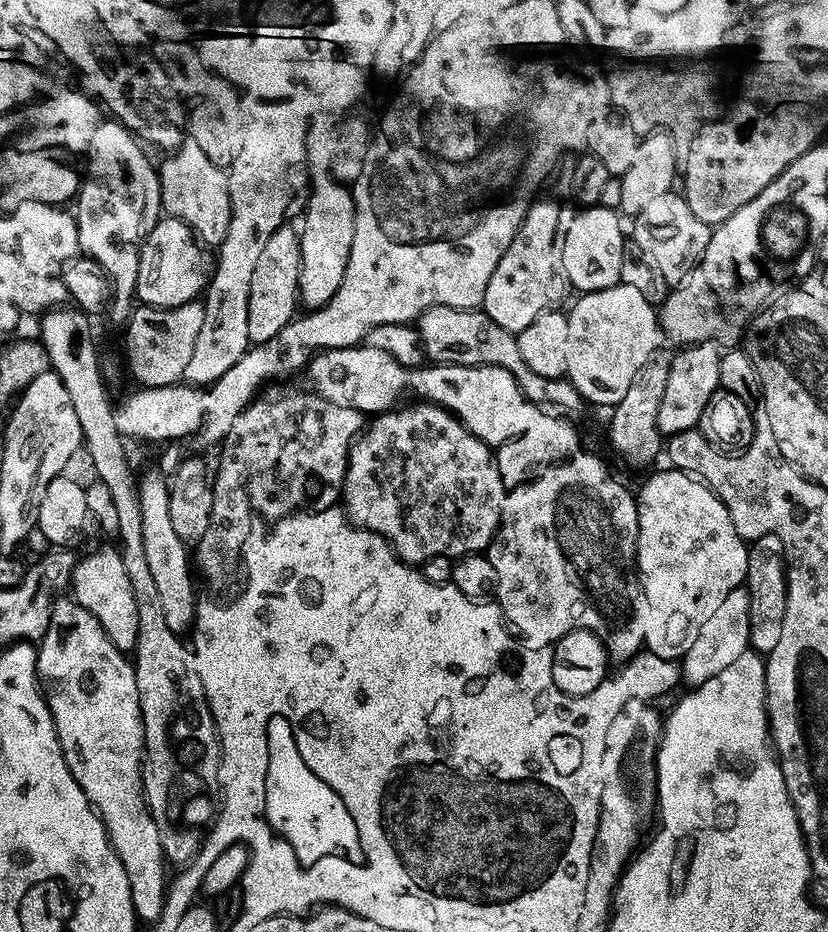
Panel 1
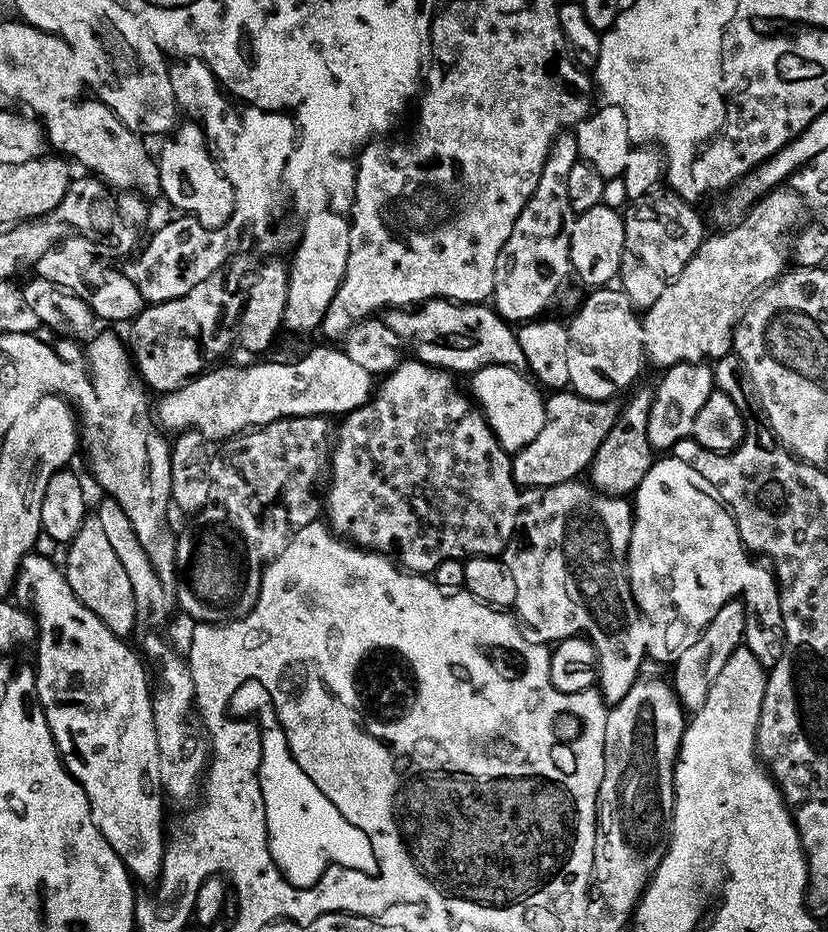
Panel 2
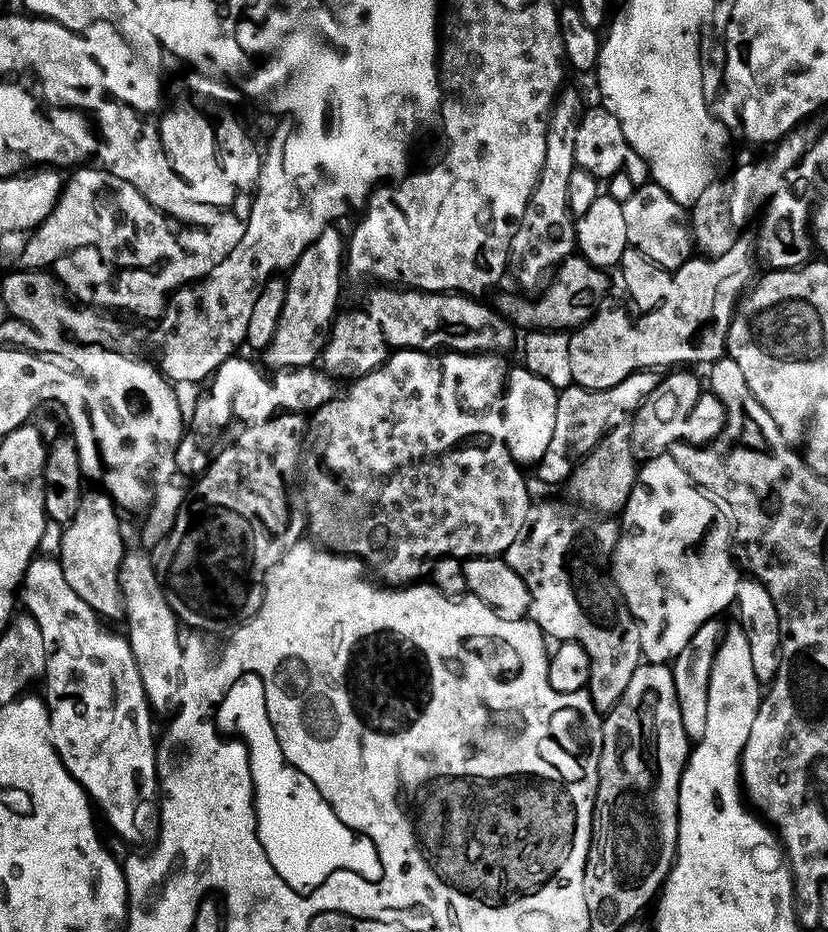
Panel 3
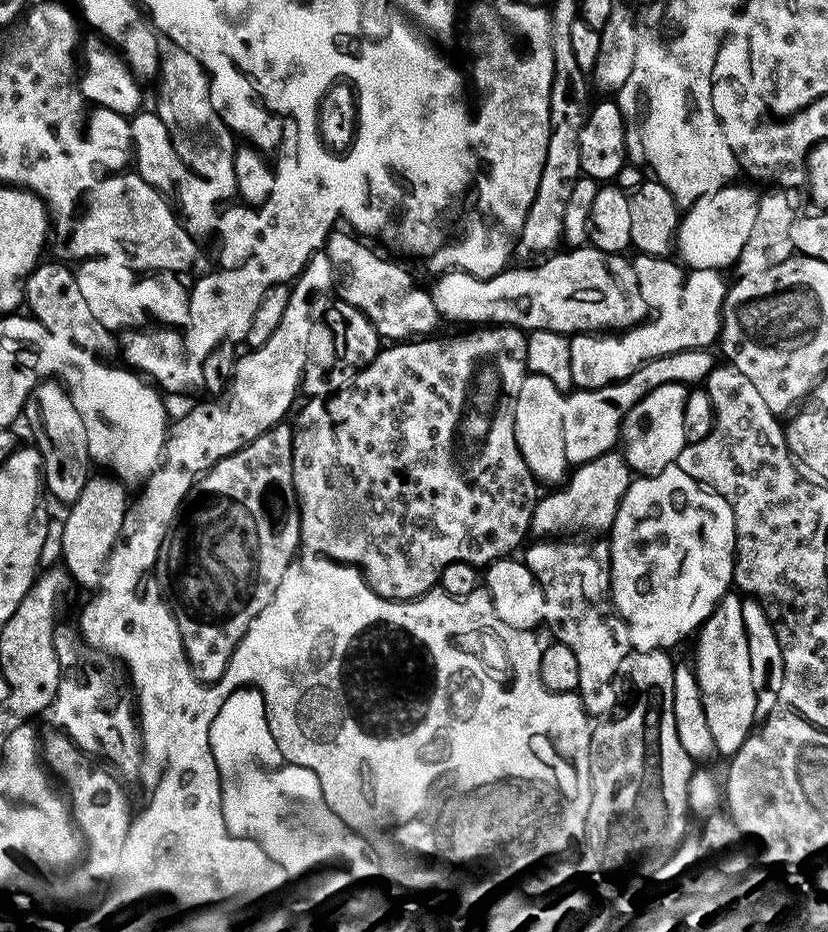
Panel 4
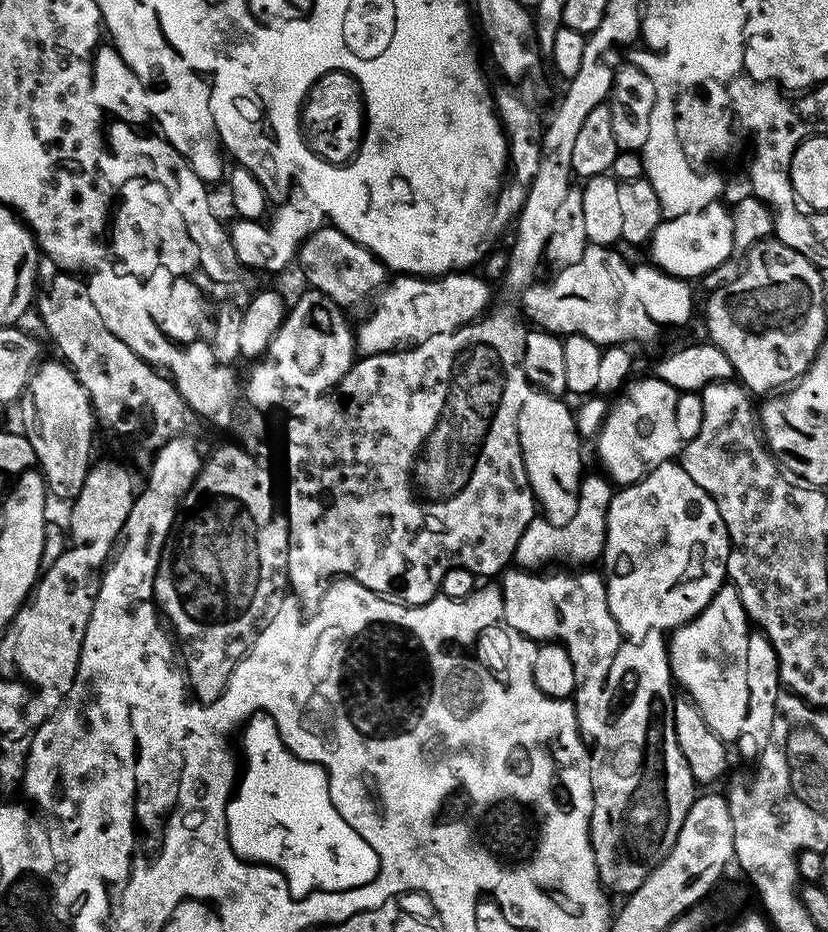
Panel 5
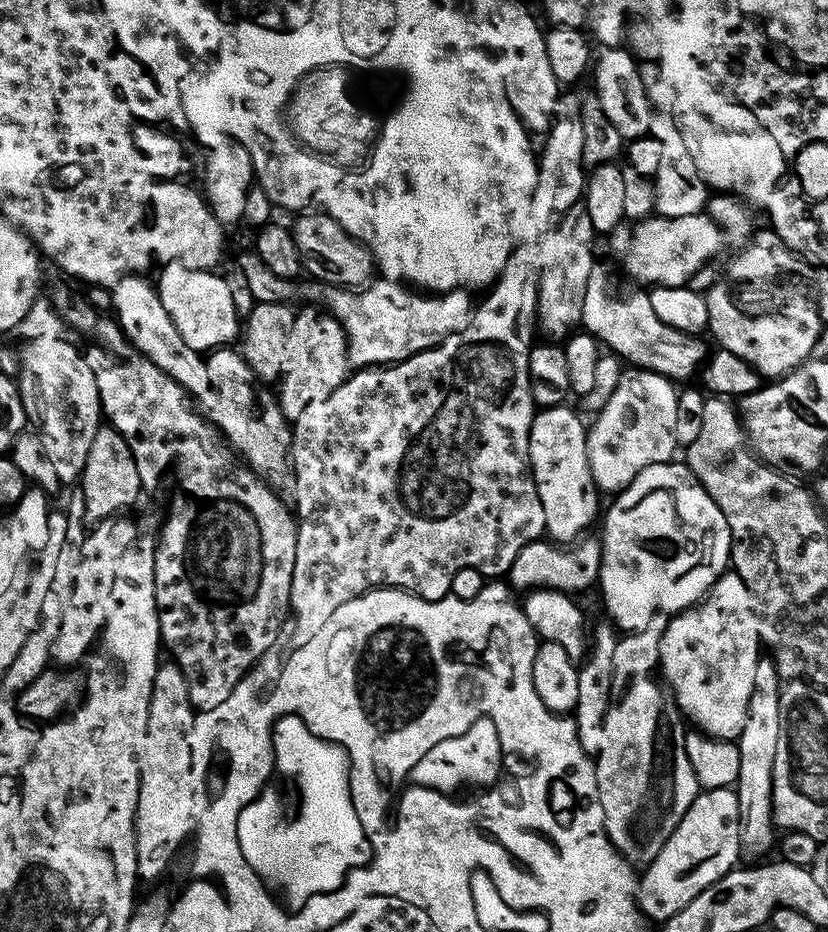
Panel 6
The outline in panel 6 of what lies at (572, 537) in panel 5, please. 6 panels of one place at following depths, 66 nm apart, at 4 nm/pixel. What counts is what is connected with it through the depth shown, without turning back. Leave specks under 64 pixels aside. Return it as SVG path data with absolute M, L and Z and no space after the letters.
M590 535L577 539L571 546L561 546L544 538L528 541L522 546L522 550L518 550L514 562L509 566L506 573L507 583L513 589L555 590L567 594L584 592L592 583L593 587L601 579L599 566L602 561L600 541L595 535Z

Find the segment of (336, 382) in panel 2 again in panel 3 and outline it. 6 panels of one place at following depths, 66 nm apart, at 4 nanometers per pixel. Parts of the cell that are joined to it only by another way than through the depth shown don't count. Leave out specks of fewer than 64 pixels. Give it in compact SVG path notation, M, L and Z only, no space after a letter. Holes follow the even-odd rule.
M241 356L228 357L213 373L212 388L206 400L207 406L198 406L194 410L195 418L212 431L226 427L233 412L246 426L263 427L280 410L313 411L333 399L333 379L323 371L310 366L285 370L274 375L265 374L257 364L254 365ZM264 374L266 376L264 376Z

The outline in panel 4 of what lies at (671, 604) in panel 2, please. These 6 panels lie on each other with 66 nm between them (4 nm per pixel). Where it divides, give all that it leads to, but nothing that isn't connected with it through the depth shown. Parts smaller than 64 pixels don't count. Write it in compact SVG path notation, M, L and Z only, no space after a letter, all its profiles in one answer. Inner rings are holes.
M665 466L643 480L629 483L621 491L612 515L612 533L606 545L606 553L608 552L608 560L616 571L610 578L612 605L618 617L629 628L631 647L643 650L657 638L668 642L671 636L683 637L693 624L697 624L729 587L733 547L734 537L726 510L705 488L698 487L679 466ZM652 542L678 542L678 548L684 546L686 574L678 580L672 578L672 558L662 560L658 552L648 552L658 550L658 546L648 546Z

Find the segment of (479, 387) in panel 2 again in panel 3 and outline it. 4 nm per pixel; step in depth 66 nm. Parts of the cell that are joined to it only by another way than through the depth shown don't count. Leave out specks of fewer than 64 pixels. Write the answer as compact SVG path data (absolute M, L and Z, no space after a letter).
M517 366L509 371L502 397L504 436L510 454L521 465L532 466L543 461L554 433L555 408L558 406L557 393L557 388L550 386L546 378L538 378L538 374L534 374L526 367Z

